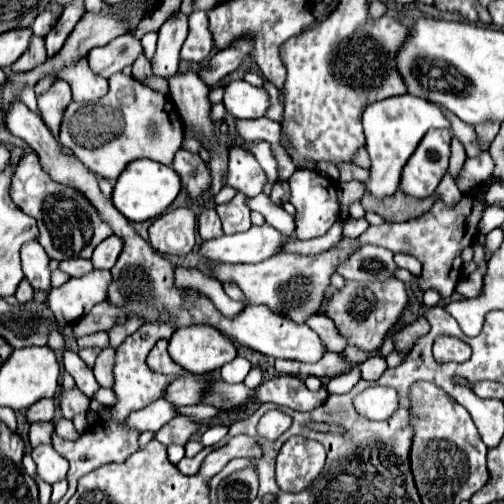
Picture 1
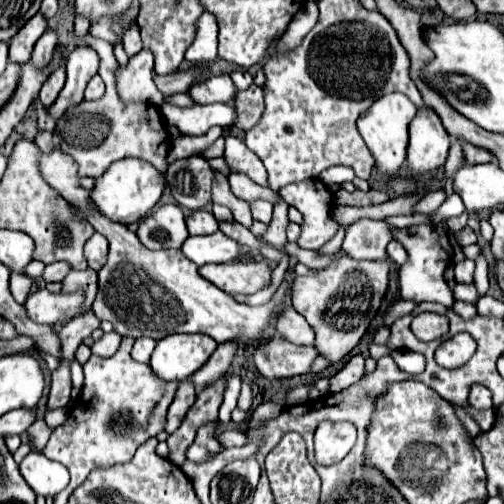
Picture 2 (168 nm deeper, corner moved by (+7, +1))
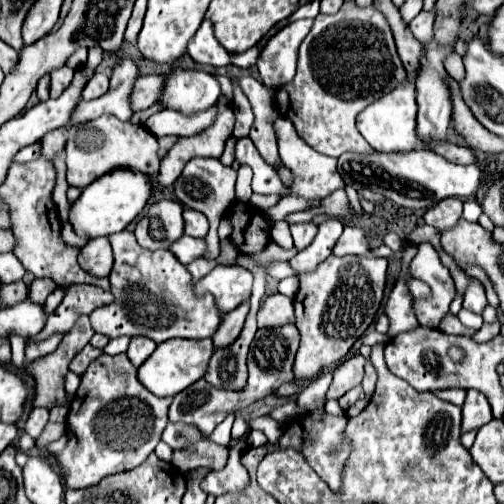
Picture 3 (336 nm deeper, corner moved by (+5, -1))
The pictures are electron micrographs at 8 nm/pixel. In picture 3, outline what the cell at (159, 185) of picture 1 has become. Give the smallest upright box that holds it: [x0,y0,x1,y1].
[69,170,153,238]

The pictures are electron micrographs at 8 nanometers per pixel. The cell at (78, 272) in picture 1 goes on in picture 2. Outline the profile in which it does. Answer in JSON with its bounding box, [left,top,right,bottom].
[43,262,69,282]

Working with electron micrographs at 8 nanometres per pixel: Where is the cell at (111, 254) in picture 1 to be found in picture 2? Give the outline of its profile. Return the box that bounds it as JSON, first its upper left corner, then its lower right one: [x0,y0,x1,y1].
[85,232,109,272]

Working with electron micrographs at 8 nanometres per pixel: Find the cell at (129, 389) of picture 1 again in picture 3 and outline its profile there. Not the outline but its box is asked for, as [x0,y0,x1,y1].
[55,354,171,488]

